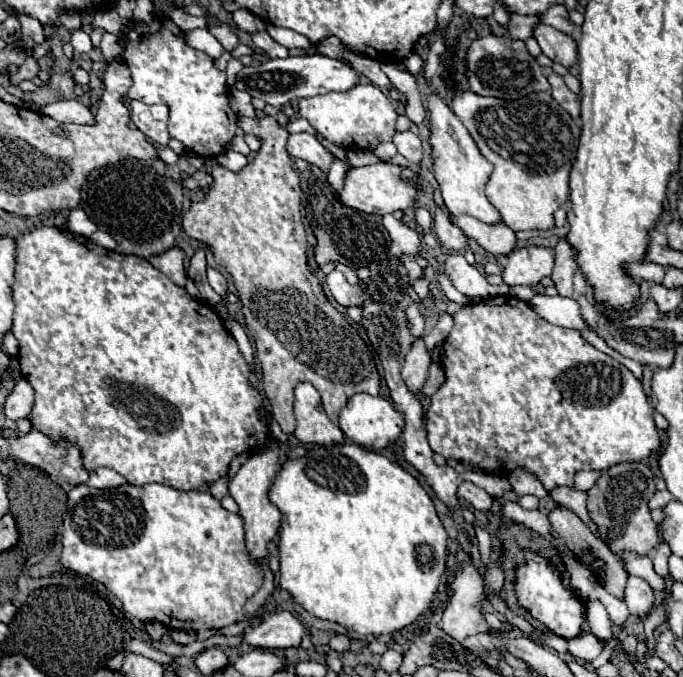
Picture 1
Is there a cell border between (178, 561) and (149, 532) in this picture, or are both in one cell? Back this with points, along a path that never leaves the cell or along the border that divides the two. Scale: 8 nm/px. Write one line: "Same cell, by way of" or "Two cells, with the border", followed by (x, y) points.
Same cell, by way of (167, 553)

